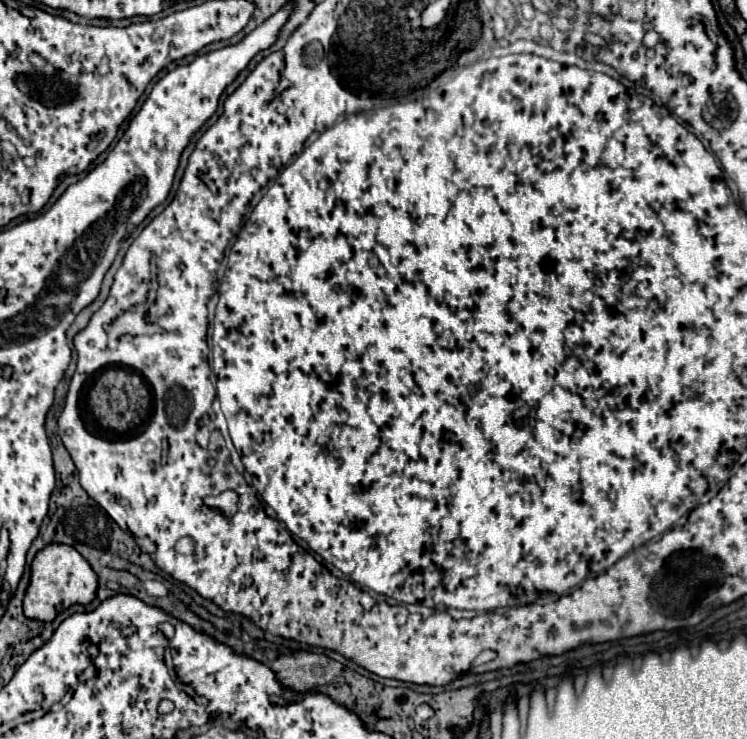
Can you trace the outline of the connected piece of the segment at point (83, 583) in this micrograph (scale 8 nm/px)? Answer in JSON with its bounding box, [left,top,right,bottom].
[24,544,96,622]

